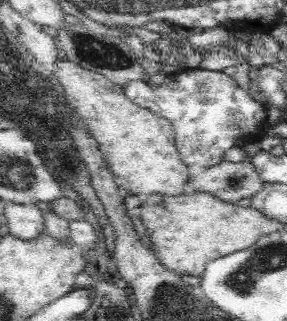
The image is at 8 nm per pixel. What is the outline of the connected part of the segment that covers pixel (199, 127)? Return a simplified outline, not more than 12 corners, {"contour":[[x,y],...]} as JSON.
{"contour":[[181,67],[129,102],[170,125],[180,162],[256,149],[267,106],[223,72]]}

